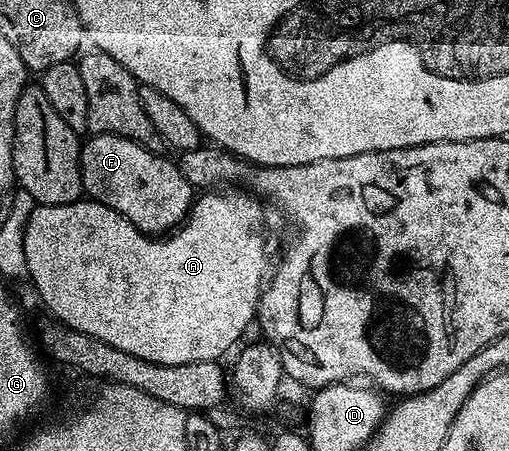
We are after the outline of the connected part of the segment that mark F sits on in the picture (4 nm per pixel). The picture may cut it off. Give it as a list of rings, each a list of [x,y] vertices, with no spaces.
[[[97,133],[86,138],[81,149],[81,168],[83,171],[83,192],[92,201],[99,201],[117,211],[129,223],[148,235],[167,235],[178,230],[186,221],[193,206],[193,187],[185,179],[170,156],[149,151],[138,141],[130,141],[128,137],[118,137],[112,133]]]

